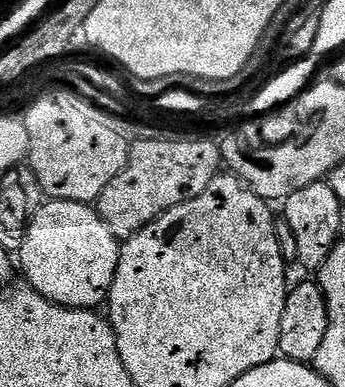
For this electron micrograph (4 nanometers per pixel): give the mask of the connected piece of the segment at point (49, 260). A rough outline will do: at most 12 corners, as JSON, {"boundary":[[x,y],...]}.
{"boundary":[[82,201],[34,210],[17,265],[66,309],[111,295],[120,238]]}

